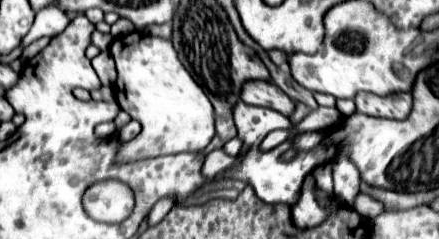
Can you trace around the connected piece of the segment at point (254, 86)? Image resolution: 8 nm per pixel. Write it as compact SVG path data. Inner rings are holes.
M247 81L247 85L243 85L241 101L249 105L277 109L287 117L293 113L293 101L277 85L269 81Z

